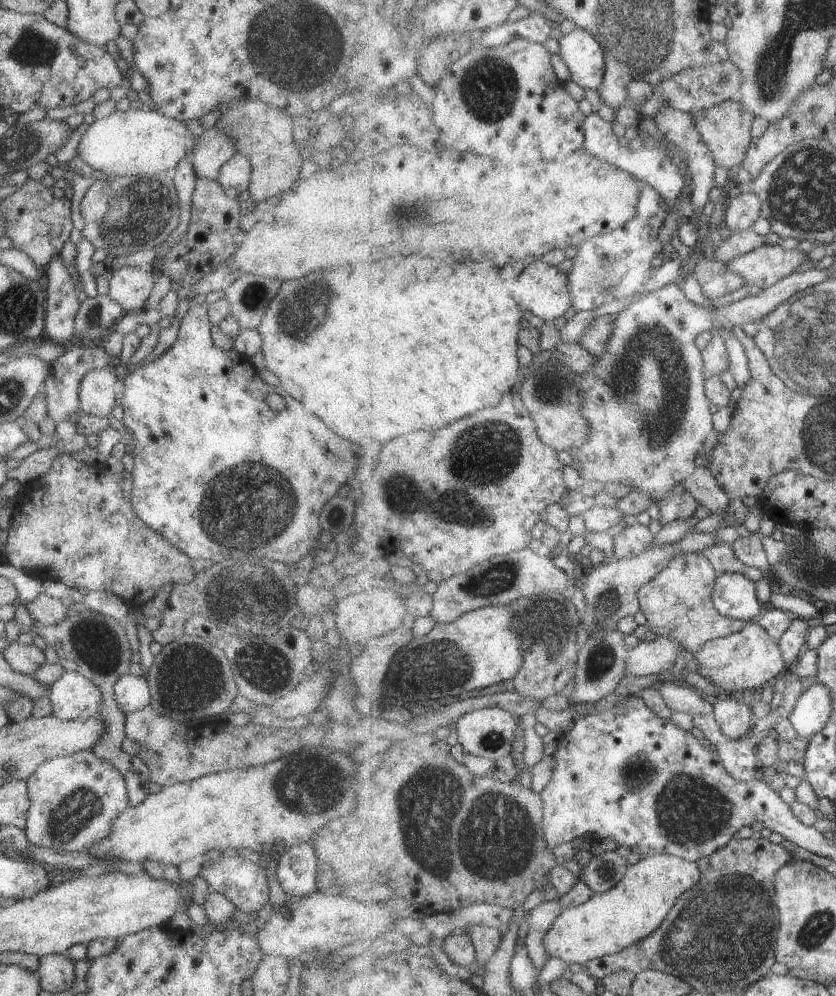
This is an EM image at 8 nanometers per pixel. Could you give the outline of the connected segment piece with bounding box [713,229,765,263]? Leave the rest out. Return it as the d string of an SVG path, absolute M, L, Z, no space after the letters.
M753 229L740 233L732 233L727 241L722 242L715 250L717 261L730 263L740 256L749 254L765 245L765 235L757 234Z

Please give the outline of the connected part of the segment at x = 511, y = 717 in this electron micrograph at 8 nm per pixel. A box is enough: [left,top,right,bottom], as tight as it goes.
[456,707,518,761]

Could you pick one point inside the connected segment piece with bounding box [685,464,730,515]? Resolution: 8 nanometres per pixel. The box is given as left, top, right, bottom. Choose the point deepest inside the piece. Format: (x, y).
(701, 484)

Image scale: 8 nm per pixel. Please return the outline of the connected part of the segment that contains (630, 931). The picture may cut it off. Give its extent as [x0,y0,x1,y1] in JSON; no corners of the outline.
[546,855,701,966]

